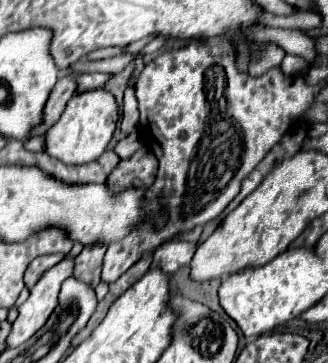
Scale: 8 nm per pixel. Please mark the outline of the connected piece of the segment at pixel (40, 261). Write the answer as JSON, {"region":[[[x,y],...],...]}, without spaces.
{"region":[[[52,253],[52,255],[36,257],[36,259],[30,263],[30,267],[28,267],[26,275],[24,275],[26,287],[34,287],[34,285],[38,283],[38,279],[40,279],[48,269],[52,269],[56,263],[60,263],[62,259],[64,259],[62,253]]]}

